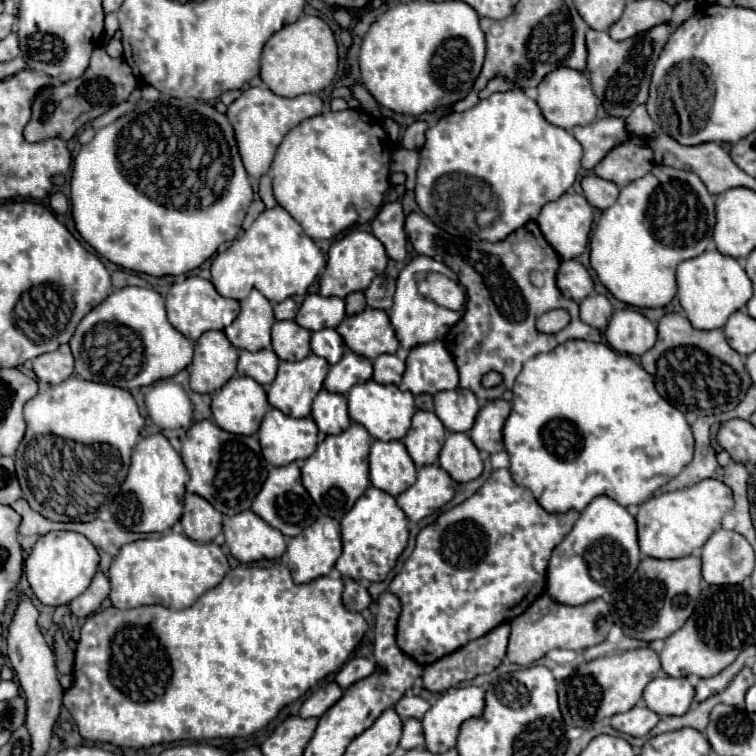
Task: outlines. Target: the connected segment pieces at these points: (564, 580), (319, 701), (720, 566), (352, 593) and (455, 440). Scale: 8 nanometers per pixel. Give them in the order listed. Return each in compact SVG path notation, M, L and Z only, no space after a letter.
M595 497L581 513L569 535L553 549L547 567L545 593L561 605L583 605L623 585L639 565L639 545L633 515L613 499Z
M329 683L329 685L325 685L325 687L317 689L317 691L301 705L299 717L303 717L303 719L307 719L307 717L317 717L317 719L319 719L331 705L335 705L335 703L339 701L341 693L343 693L343 691L339 689L337 683Z
M727 529L715 531L701 553L703 579L709 585L743 583L755 567L753 547L743 535Z
M345 579L345 591L343 591L343 605L347 611L363 611L371 603L371 597L361 583L355 583L353 579Z
M449 433L439 455L439 465L457 483L473 481L483 471L479 451L465 433Z

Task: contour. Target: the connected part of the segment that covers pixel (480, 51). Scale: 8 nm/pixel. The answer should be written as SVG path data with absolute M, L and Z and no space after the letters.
M413 1L399 3L387 9L365 33L359 49L361 81L379 105L391 109L397 115L419 117L433 113L443 105L455 105L465 99L473 89L475 79L481 73L485 59L485 35L479 27L479 17L473 7L463 1Z

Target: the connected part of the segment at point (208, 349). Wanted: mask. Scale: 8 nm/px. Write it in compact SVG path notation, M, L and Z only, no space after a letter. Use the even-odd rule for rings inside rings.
M207 331L195 345L191 363L191 389L195 393L213 393L223 387L237 367L239 351L229 343L223 331Z

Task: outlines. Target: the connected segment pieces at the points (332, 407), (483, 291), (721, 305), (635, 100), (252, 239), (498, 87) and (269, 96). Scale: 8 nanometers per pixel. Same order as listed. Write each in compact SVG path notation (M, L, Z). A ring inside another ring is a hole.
M327 389L319 391L315 397L311 417L315 419L319 431L325 435L339 435L351 425L351 419L347 415L347 399L343 395L329 393Z
M421 213L407 215L405 233L417 253L433 257L435 261L441 261L453 269L469 293L465 313L461 321L447 333L445 347L453 355L459 369L459 385L473 391L481 403L499 399L503 391L511 389L525 359L531 359L537 353L547 353L569 339L601 341L601 333L593 327L587 327L579 319L579 305L575 301L567 301L559 293L555 285L555 273L561 259L543 239L535 221L529 221L499 243L479 241L477 247L457 241ZM557 307L563 307L571 313L571 323L559 333L541 333L535 327L537 319ZM489 371L499 371L503 375L503 383L499 387L485 389L481 385L481 377Z
M717 249L687 259L677 267L677 299L685 311L685 317L699 331L721 329L731 313L743 309L749 303L751 295L751 281L747 279L747 273L739 261L719 253Z
M663 23L637 37L625 39L625 41L611 39L607 31L595 31L595 29L587 31L587 35L585 35L585 39L587 39L585 75L589 77L589 81L593 85L593 93L601 101L607 115L627 117L637 105L643 105L647 101L653 65L663 49L663 45L667 43L667 37L671 35L671 31L673 31L671 25Z
M275 205L273 209L265 209L231 247L215 255L211 283L227 299L241 301L251 289L257 289L271 303L279 303L293 295L305 295L323 267L325 257L315 241L303 233L301 225L281 205Z
M491 79L491 83L487 83L487 87L479 93L479 99L487 99L489 95L493 95L493 93L503 93L503 91L507 91L507 89L511 89L511 85L509 85L507 81L503 81L503 79Z
M249 87L247 91L243 91L243 95L229 105L227 119L233 127L239 155L243 159L243 165L249 177L255 177L255 179L263 177L269 171L273 155L279 143L283 141L283 137L293 127L297 127L303 119L319 115L321 109L323 109L323 101L319 99L319 95L299 95L295 99L285 99L275 95L267 87Z

